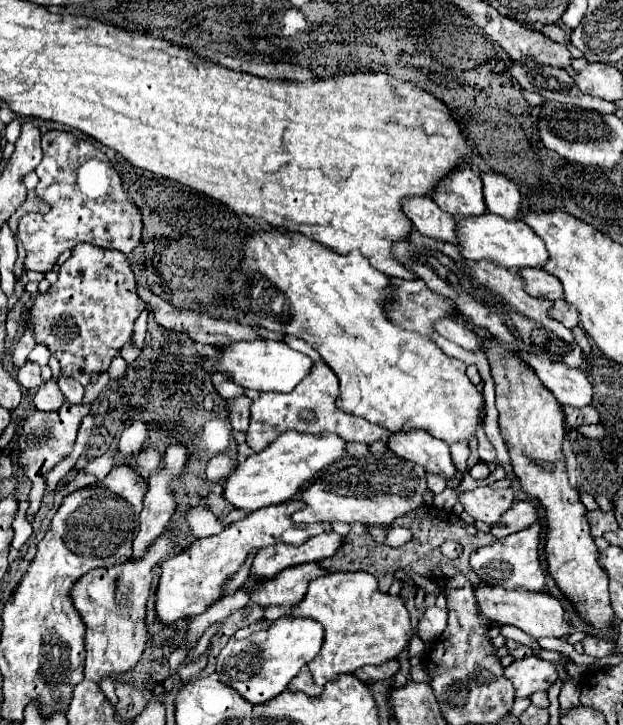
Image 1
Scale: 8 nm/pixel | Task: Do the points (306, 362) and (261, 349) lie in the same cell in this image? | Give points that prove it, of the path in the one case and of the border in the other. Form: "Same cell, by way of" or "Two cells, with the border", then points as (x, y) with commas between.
Same cell, by way of (261, 359)

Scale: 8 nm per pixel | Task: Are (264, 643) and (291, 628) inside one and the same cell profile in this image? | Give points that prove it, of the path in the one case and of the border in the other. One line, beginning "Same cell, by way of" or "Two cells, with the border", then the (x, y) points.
Same cell, by way of (272, 642), (290, 628)

